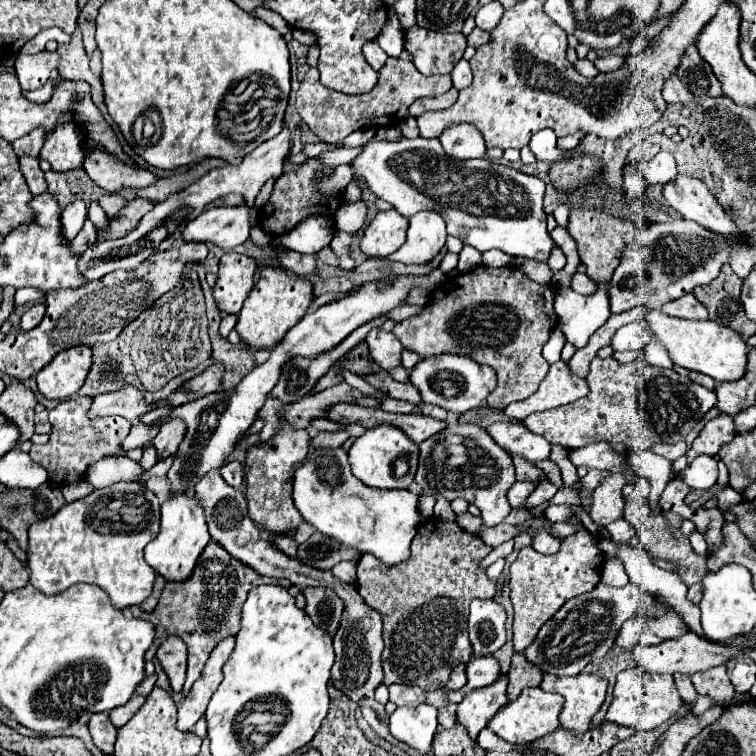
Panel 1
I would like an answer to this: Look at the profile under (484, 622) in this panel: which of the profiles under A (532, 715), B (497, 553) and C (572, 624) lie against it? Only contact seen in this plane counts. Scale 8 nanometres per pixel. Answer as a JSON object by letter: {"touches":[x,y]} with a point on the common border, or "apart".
{"A":"apart","B":"apart","C":"apart"}

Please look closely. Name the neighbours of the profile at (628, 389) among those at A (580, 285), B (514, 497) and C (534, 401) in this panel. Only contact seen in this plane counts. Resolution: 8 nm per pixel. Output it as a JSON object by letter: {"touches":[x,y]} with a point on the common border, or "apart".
{"A":"apart","B":"apart","C":{"touches":[562,404]}}

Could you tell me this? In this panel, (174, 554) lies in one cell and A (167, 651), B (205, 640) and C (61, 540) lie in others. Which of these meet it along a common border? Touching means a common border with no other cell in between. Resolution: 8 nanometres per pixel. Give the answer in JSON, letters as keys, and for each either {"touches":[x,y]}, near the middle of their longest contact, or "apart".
{"A":"apart","B":{"touches":[193,567]},"C":{"touches":[152,540]}}

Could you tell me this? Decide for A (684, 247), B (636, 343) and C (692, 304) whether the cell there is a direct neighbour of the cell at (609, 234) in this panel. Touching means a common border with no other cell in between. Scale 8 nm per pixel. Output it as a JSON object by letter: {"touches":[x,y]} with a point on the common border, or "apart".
{"A":{"touches":[621,256]},"B":"apart","C":"apart"}

